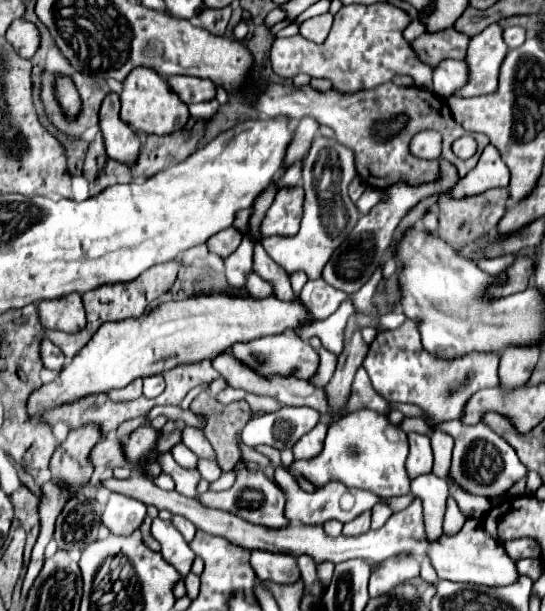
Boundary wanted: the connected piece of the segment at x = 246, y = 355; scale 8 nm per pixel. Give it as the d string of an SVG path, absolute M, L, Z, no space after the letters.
M284 330L282 334L256 338L254 342L236 342L232 346L232 354L260 374L276 372L282 376L296 376L296 378L308 380L314 376L314 372L318 368L318 352L308 342L302 342L294 330Z

